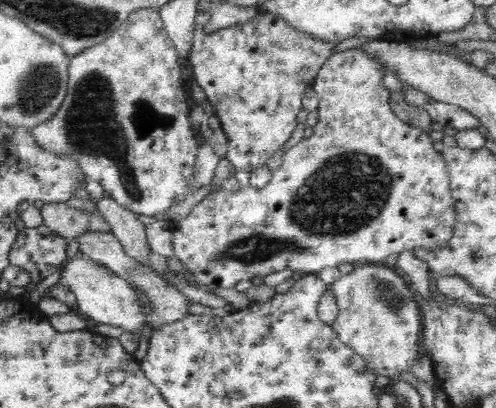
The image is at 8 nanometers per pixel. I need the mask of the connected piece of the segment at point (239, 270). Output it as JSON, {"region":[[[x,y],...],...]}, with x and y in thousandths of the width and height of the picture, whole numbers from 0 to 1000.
{"region":[[[728,115],[679,125],[657,157],[645,169],[635,191],[631,216],[643,235],[641,297],[631,311],[631,331],[613,338],[607,350],[587,360],[569,380],[569,402],[563,417],[548,424],[546,446],[528,463],[518,463],[506,453],[486,463],[456,468],[444,461],[442,468],[417,478],[401,493],[373,537],[359,547],[339,544],[347,569],[351,627],[373,650],[373,659],[385,669],[397,691],[413,699],[419,711],[462,708],[474,703],[482,689],[506,689],[510,679],[538,679],[546,669],[587,659],[609,664],[617,672],[637,672],[655,654],[685,654],[688,650],[714,647],[736,652],[742,647],[776,647],[776,635],[784,625],[802,625],[815,615],[835,615],[849,605],[853,610],[885,610],[909,583],[913,549],[917,542],[917,505],[911,502],[907,436],[901,397],[891,373],[873,360],[873,341],[865,324],[835,311],[808,297],[788,257],[788,223],[776,213],[772,194],[780,184],[778,152],[764,142],[760,132]]]}

